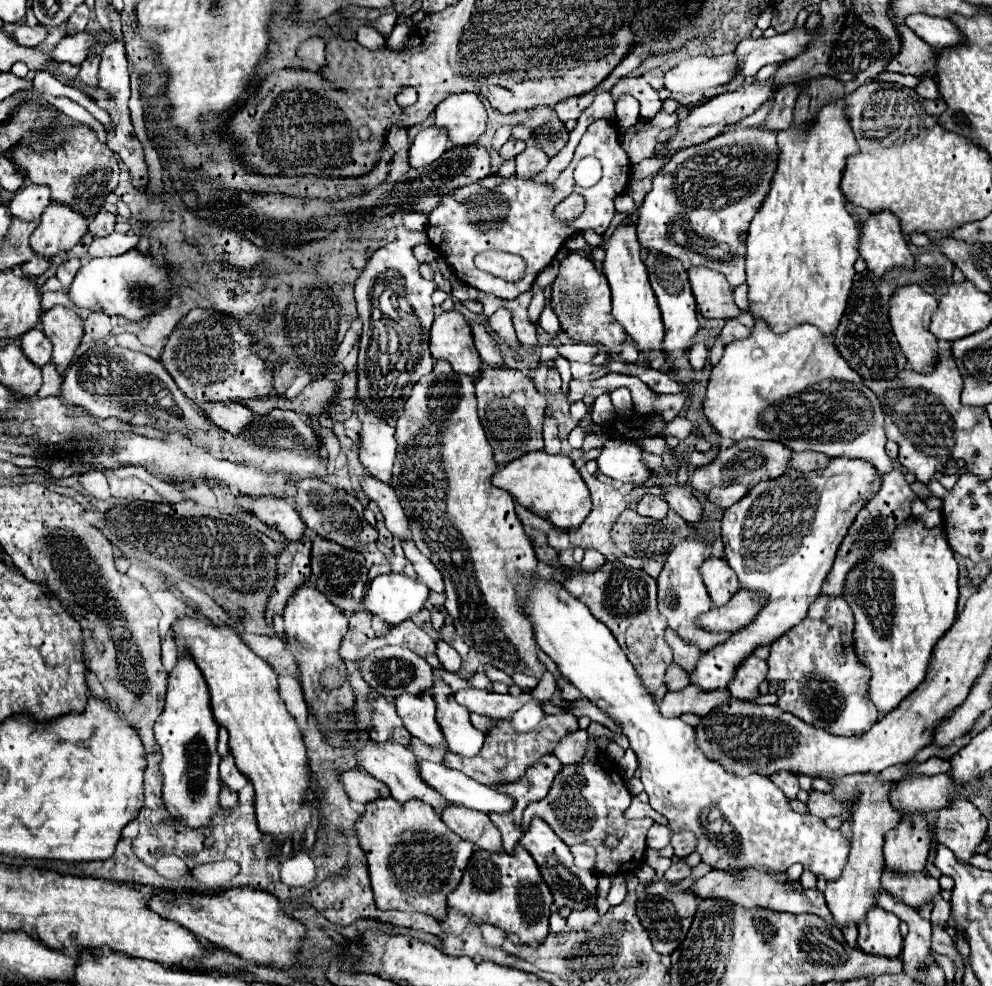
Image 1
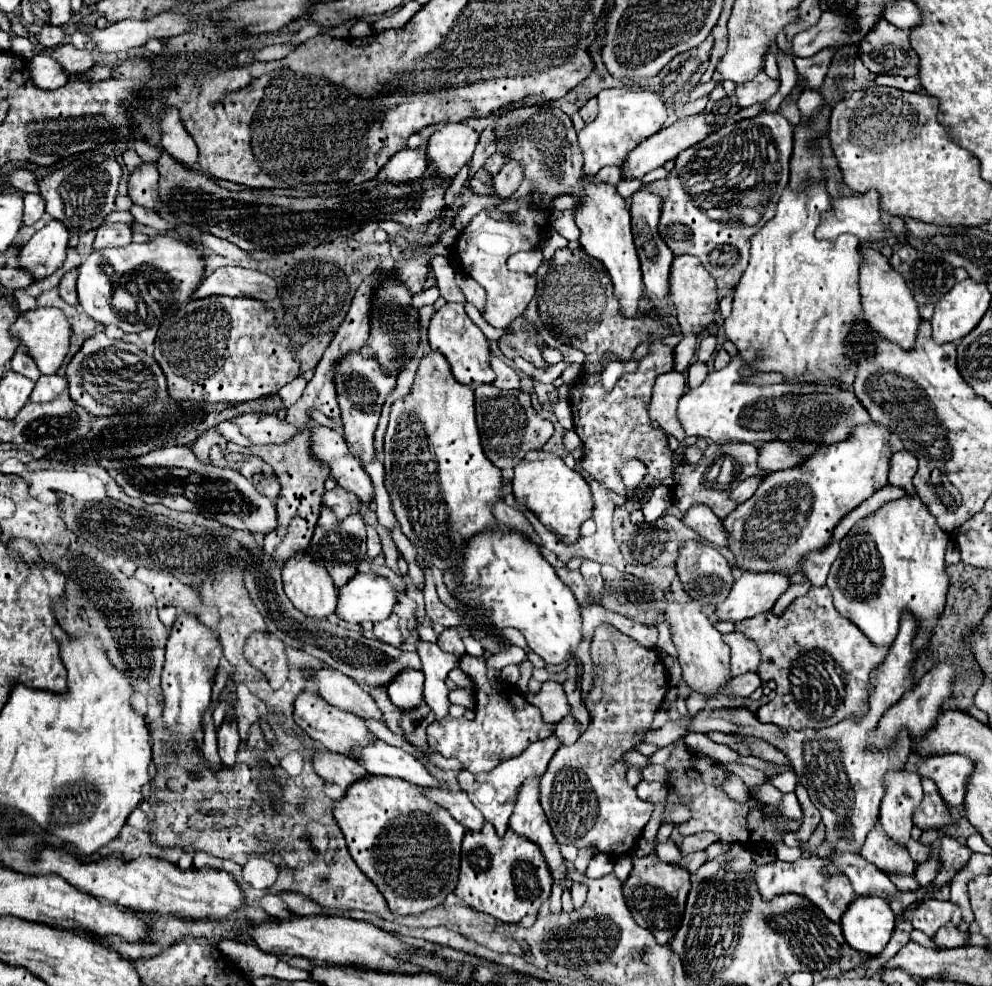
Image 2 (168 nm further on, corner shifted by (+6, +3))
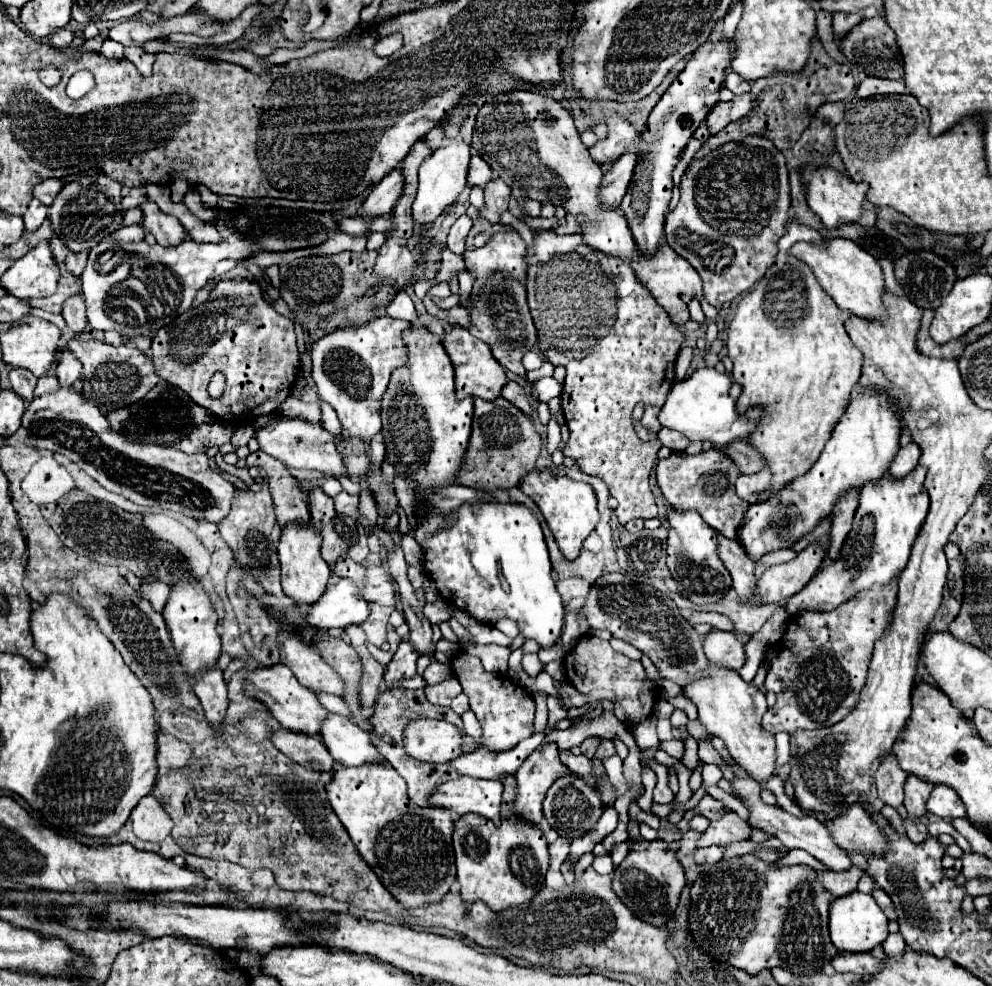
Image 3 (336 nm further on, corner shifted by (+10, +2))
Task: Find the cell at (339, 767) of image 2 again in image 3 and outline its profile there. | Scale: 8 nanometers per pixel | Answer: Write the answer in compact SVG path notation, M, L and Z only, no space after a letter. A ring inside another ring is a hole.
M284 728L272 730L270 738L272 744L294 762L306 768L314 768L318 772L328 772L328 774L332 772L334 758L322 746L320 738L308 738L308 734L292 734L292 730Z

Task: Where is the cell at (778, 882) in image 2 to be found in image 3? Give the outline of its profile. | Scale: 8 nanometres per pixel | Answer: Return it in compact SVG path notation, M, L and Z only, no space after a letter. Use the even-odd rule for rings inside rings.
M852 866L852 870L846 870L844 874L836 874L832 870L830 872L818 872L818 878L824 884L824 888L830 890L834 898L838 898L838 896L854 892L862 874L864 874L862 868Z

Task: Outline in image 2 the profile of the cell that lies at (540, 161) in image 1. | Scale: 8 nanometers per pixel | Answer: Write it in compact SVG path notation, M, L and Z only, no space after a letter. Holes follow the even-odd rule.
M508 161L498 175L494 175L494 189L498 197L510 197L520 181L524 179L524 165L518 161Z

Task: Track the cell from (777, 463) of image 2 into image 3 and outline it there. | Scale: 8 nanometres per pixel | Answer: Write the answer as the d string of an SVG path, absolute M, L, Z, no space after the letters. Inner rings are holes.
M744 440L730 442L728 446L722 448L722 452L728 454L732 462L736 462L736 468L740 470L740 474L754 474L764 466L764 460L760 458L760 454L752 446L748 446L748 442Z

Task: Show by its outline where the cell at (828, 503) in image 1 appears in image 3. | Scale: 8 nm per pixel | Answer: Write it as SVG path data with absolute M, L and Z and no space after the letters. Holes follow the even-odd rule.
M860 384L852 388L850 404L834 426L832 436L816 464L804 476L780 490L780 494L772 500L748 508L738 540L752 560L758 560L768 552L788 548L798 538L812 532L820 520L832 512L838 498L850 488L860 488L870 480L882 478L900 448L898 438L902 430L902 416L890 408L892 406L888 406L888 398L884 398L884 394L860 390Z

